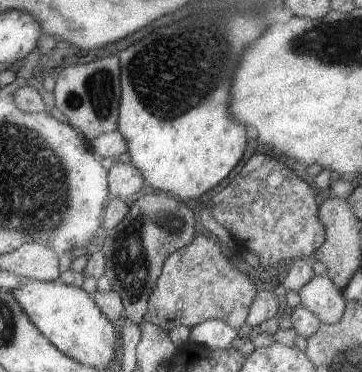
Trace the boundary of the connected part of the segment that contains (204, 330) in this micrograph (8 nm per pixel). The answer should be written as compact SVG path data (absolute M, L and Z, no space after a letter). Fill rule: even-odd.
M207 319L191 328L189 342L199 343L208 347L229 347L237 336L238 330L227 324L223 319Z

